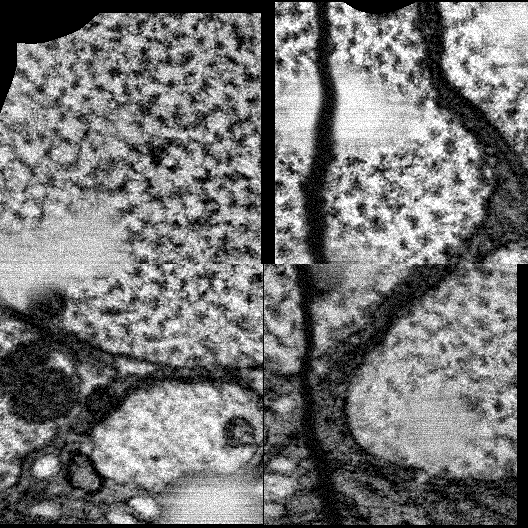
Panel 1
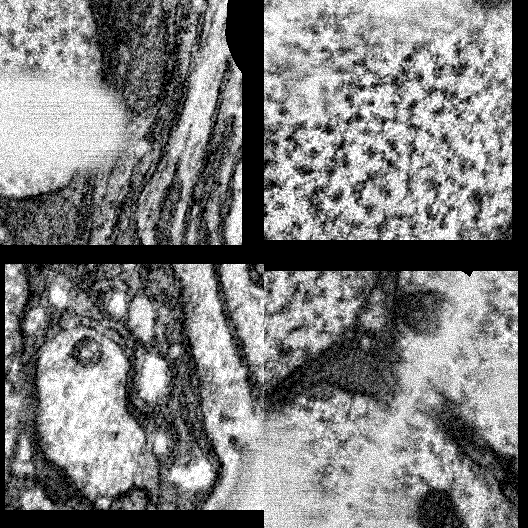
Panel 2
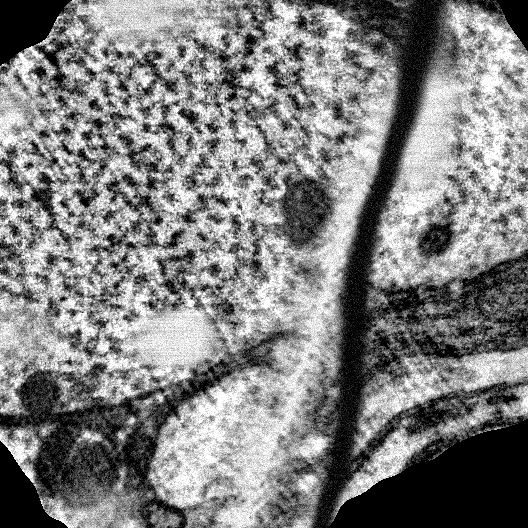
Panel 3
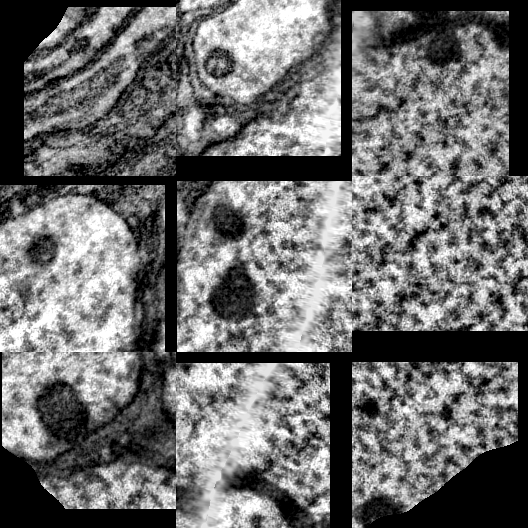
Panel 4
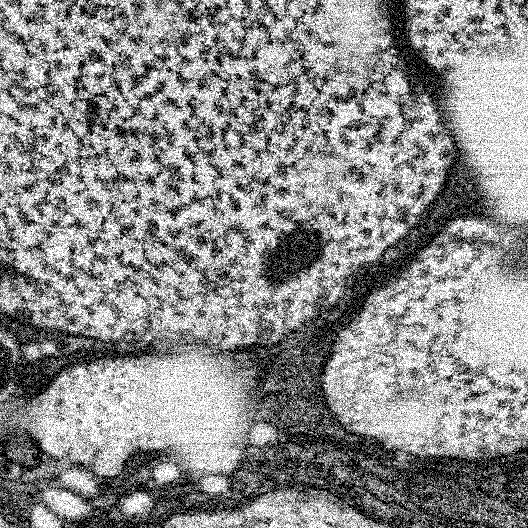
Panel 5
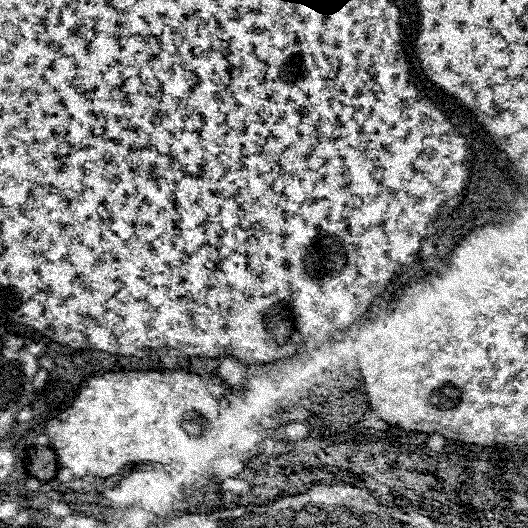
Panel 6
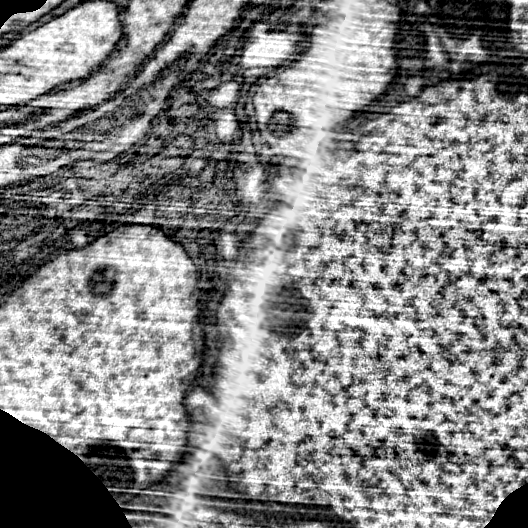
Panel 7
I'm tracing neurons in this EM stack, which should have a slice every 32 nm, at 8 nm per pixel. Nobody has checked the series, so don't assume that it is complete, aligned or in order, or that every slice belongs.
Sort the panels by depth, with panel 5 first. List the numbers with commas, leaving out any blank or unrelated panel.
5, 3, 1, 2, 4, 7, 6

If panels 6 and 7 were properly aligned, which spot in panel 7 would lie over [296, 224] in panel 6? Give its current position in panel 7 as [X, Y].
[330, 324]

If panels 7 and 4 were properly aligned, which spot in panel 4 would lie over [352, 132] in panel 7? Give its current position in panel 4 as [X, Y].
[287, 92]

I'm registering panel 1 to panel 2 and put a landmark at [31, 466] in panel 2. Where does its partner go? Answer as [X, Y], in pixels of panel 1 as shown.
[123, 373]

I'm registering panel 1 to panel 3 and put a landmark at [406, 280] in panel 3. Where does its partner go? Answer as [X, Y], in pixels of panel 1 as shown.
[383, 452]

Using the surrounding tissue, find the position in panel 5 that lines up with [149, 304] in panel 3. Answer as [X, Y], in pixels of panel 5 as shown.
[119, 254]

